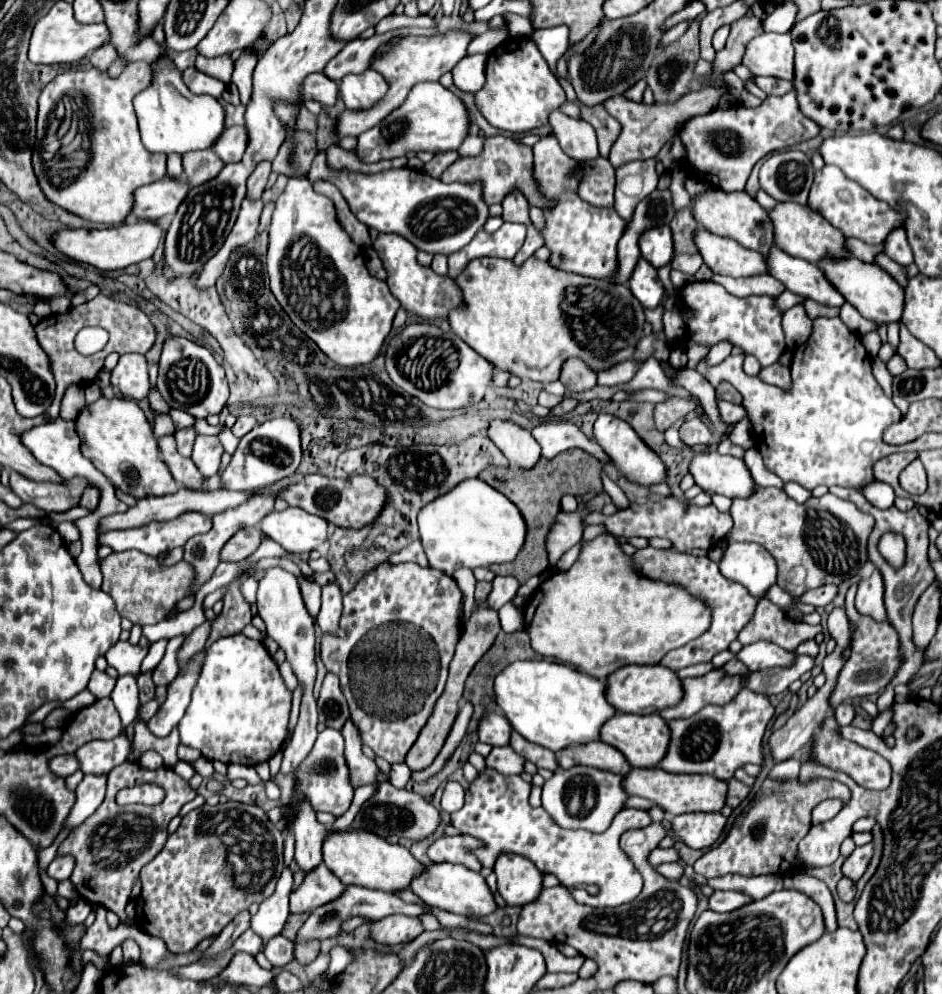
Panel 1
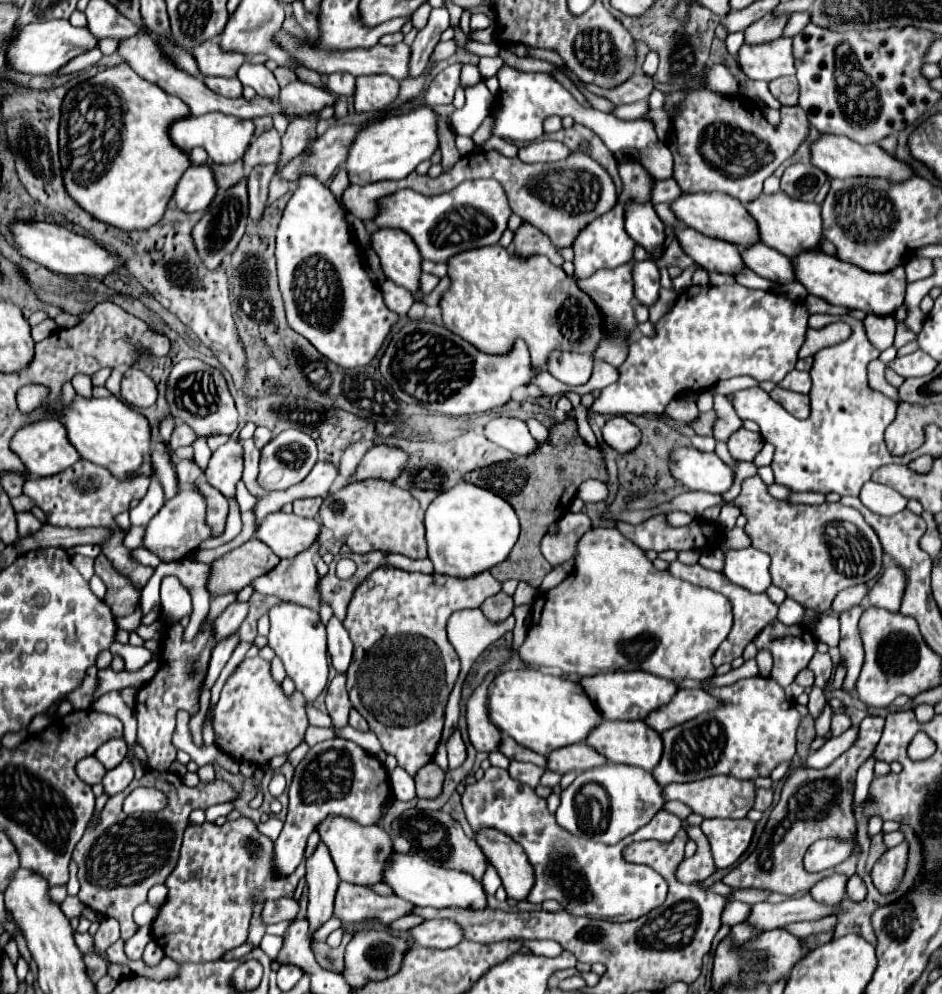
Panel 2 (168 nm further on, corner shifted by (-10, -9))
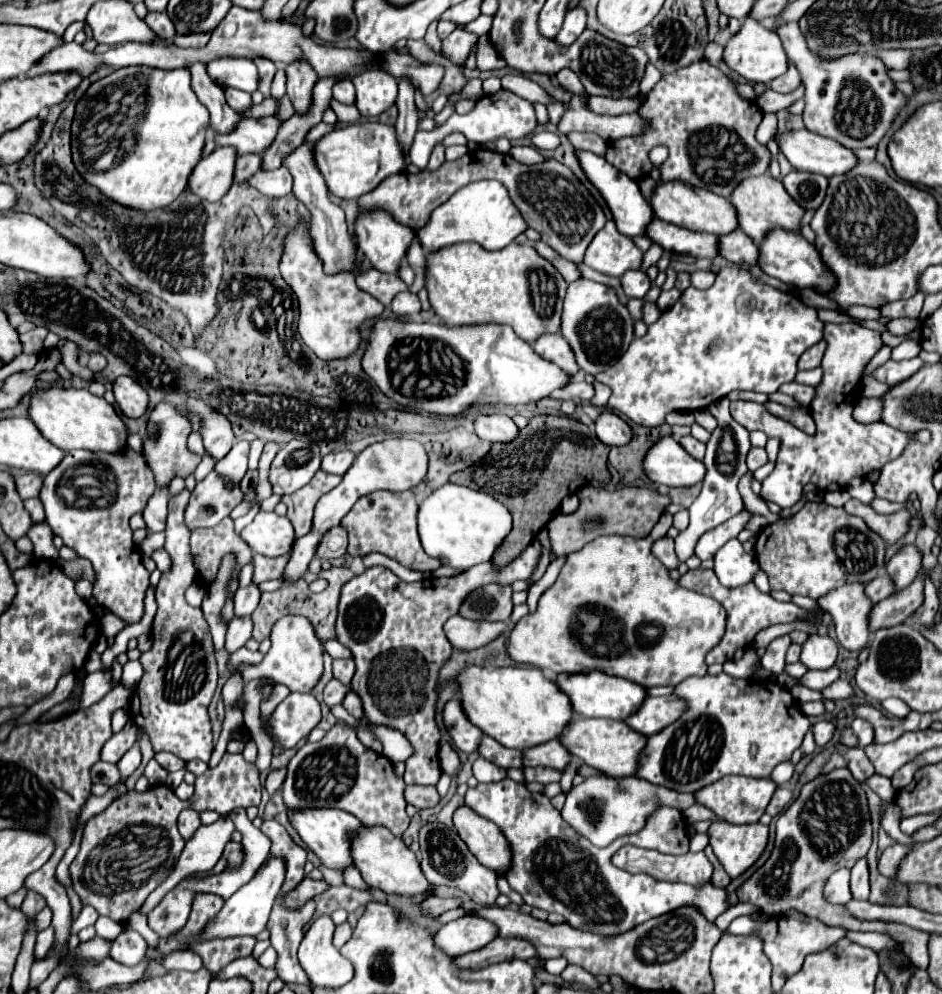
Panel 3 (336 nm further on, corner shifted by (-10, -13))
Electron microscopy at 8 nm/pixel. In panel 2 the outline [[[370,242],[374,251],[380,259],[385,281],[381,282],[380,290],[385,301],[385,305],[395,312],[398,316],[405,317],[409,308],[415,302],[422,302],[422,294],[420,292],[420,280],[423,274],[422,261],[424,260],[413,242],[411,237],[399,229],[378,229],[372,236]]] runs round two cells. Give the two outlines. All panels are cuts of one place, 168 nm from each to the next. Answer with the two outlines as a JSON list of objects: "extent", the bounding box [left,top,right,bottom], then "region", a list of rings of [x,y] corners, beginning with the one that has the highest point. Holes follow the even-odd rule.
[{"extent":[370,228,424,302],"region":[[[383,228],[370,236],[370,242],[379,256],[385,278],[408,289],[416,302],[422,302],[420,280],[424,259],[413,239],[397,228]]]},{"extent":[380,279,416,317],"region":[[[390,279],[381,282],[380,290],[385,301],[385,305],[398,316],[405,317],[409,308],[416,302],[416,298],[408,289],[395,285]]]}]

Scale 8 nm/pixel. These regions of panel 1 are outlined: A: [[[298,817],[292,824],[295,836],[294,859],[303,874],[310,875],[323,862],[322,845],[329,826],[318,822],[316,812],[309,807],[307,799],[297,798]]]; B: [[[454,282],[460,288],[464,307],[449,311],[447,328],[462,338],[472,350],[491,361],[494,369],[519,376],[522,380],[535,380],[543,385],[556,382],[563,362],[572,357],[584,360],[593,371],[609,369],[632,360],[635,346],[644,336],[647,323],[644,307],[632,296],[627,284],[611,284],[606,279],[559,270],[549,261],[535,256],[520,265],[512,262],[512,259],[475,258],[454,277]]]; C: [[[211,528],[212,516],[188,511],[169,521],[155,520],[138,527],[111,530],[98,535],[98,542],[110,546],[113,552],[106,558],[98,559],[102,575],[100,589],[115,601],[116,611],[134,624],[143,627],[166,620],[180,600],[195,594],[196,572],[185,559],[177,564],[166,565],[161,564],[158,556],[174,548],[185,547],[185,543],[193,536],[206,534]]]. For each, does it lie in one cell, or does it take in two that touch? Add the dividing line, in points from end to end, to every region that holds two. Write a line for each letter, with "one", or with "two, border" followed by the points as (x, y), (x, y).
A: one
B: one
C: two, border (113, 552), (131, 548), (139, 549), (157, 557)

